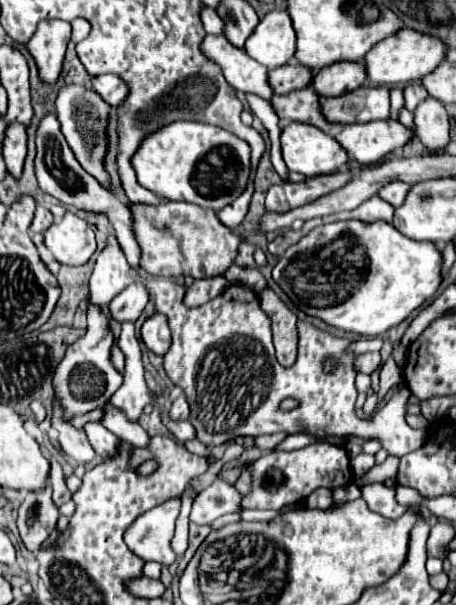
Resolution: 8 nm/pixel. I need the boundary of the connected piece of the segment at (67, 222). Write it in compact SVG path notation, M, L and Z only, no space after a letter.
M72 212L44 232L44 244L52 256L66 266L82 266L96 250L92 228Z

